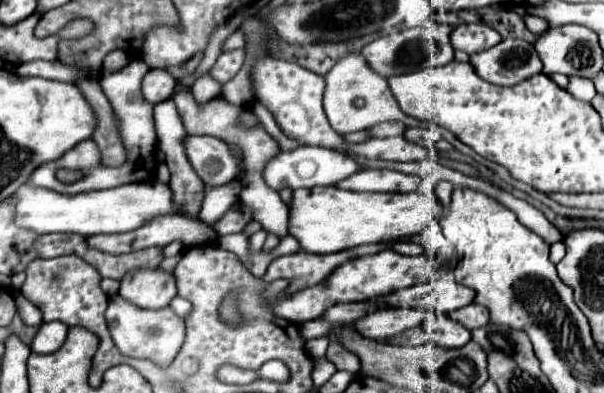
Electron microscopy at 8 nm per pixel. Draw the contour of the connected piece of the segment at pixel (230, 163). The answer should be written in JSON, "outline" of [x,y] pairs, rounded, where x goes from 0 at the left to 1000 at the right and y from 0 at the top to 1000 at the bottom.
{"outline":[[[306,349],[306,394],[339,471],[359,476],[386,461],[399,430],[373,364],[359,349]]]}

